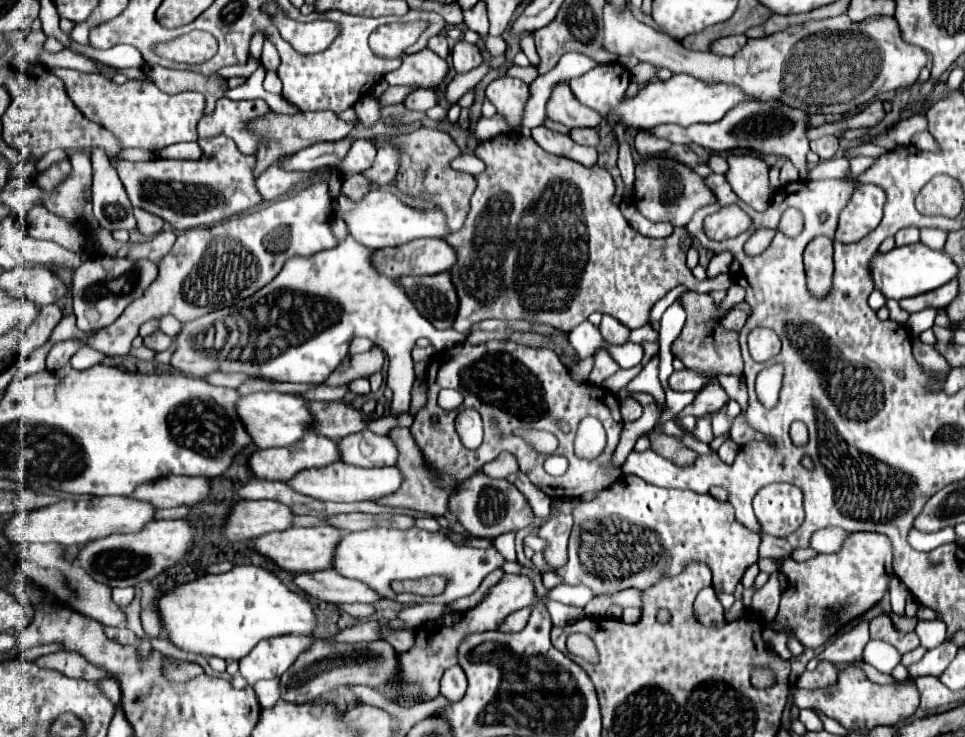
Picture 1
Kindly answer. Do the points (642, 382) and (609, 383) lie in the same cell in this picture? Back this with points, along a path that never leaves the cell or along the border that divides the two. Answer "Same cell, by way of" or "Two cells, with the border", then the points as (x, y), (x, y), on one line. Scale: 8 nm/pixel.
Two cells, with the border (616, 395), (644, 367)

